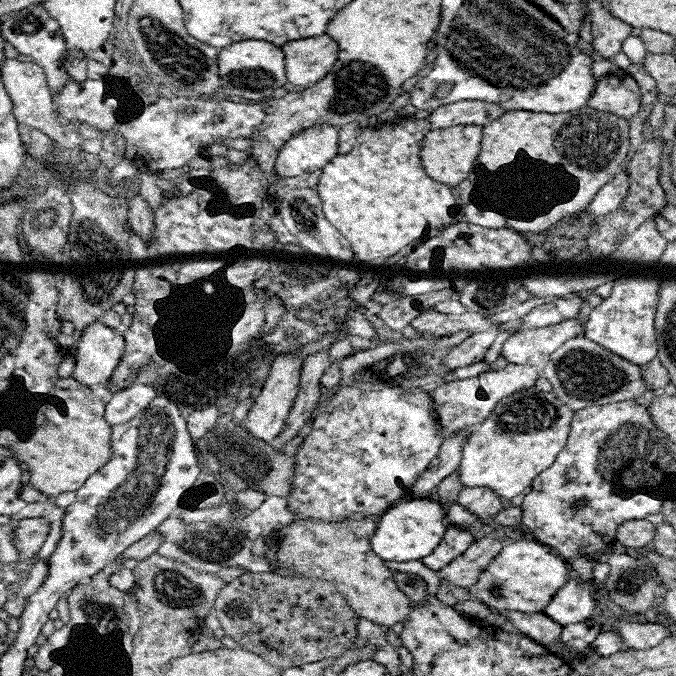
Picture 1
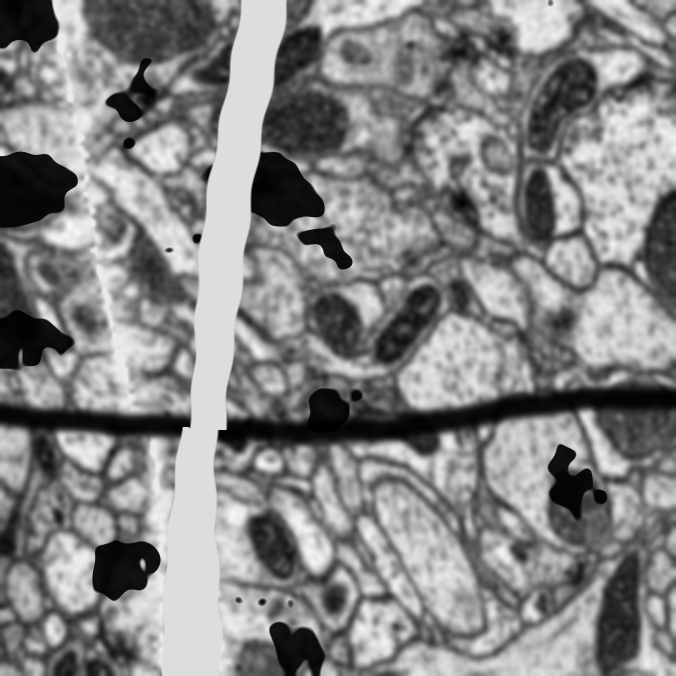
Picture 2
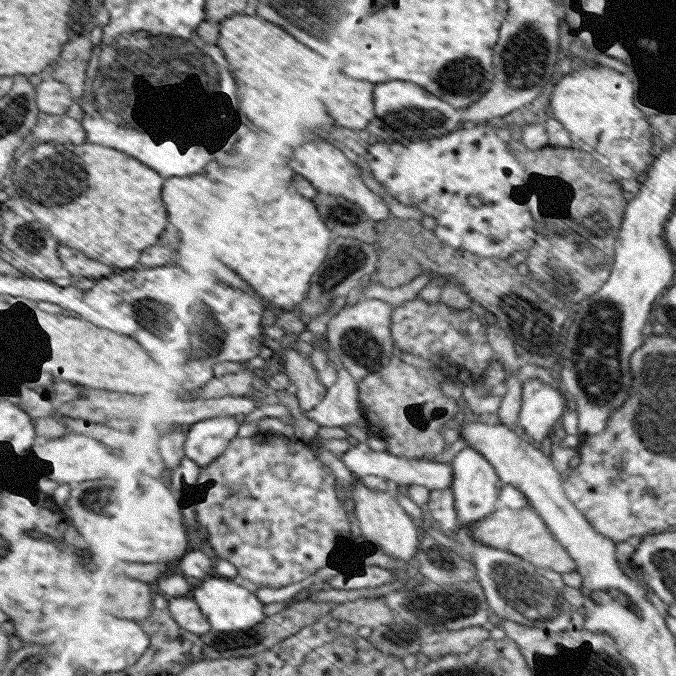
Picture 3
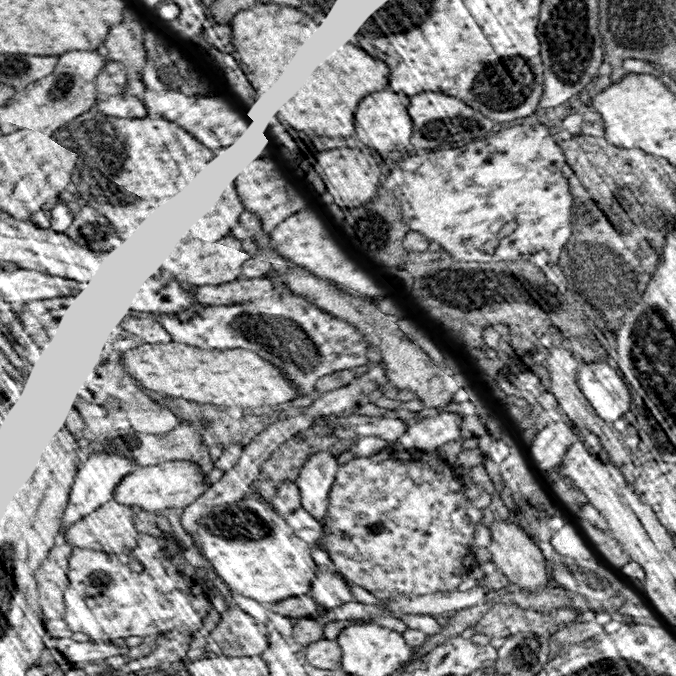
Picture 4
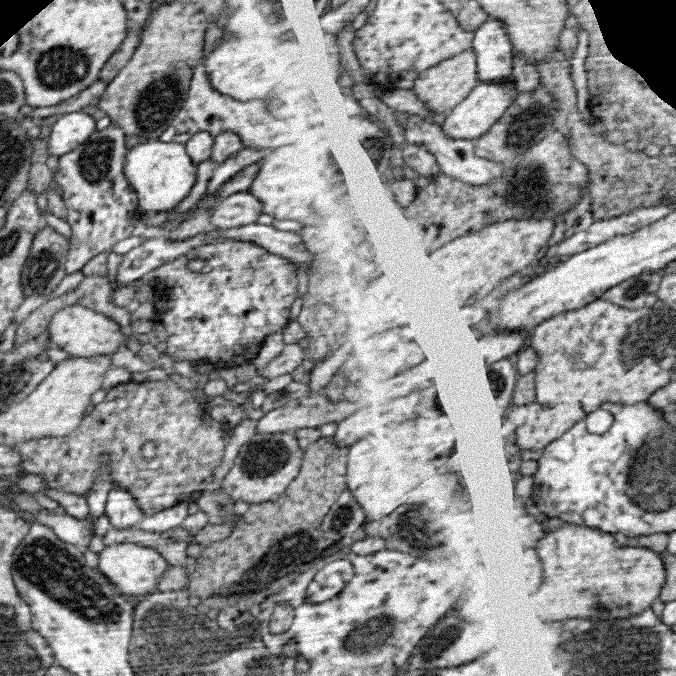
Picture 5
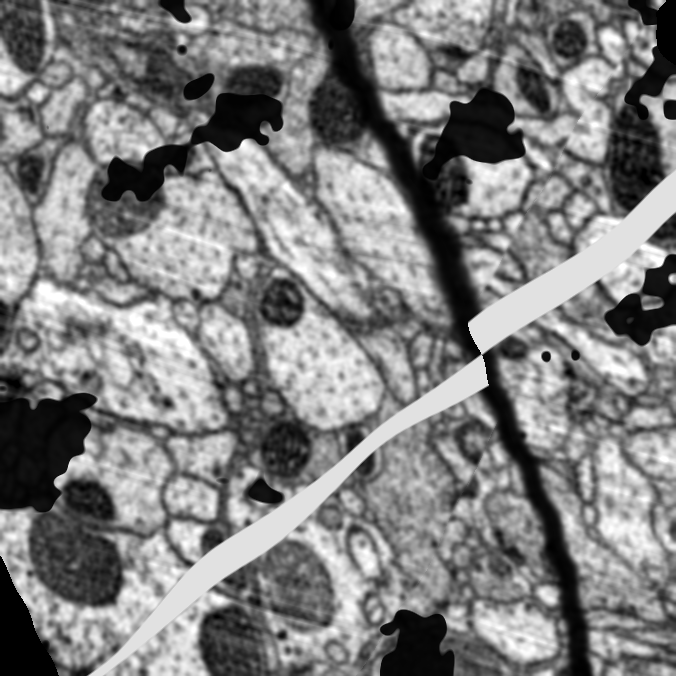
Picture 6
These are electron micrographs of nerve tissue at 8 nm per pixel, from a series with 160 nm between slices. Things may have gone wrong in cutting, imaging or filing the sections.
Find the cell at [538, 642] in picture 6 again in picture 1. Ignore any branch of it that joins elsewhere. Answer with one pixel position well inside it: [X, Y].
[101, 348]

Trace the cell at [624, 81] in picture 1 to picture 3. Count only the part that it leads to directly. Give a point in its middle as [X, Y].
[48, 128]

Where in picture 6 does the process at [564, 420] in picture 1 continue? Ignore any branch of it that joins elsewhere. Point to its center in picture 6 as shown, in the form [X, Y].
[460, 167]

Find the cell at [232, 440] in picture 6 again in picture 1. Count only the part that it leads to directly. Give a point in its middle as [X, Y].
[309, 151]

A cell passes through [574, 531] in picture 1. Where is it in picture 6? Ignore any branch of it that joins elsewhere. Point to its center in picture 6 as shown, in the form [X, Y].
[454, 14]

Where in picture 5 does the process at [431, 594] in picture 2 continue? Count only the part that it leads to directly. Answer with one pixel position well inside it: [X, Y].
[463, 270]

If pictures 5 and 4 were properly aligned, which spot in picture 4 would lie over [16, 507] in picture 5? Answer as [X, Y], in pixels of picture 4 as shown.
[646, 496]

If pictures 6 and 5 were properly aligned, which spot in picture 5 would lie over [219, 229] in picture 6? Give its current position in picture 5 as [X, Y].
[565, 343]

